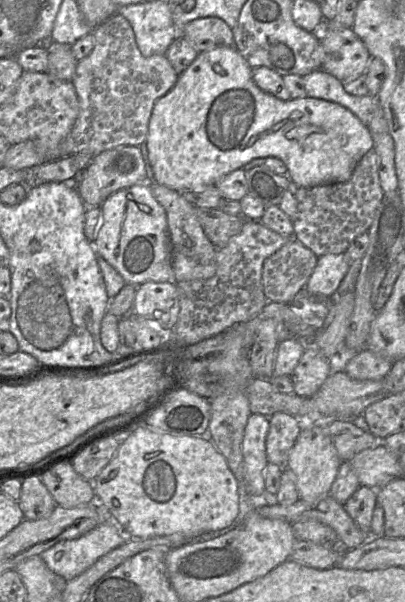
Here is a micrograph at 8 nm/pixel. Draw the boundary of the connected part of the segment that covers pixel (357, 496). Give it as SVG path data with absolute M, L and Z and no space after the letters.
M359 486L346 501L344 507L357 526L364 532L371 532L374 508L377 504L377 490L368 486Z

